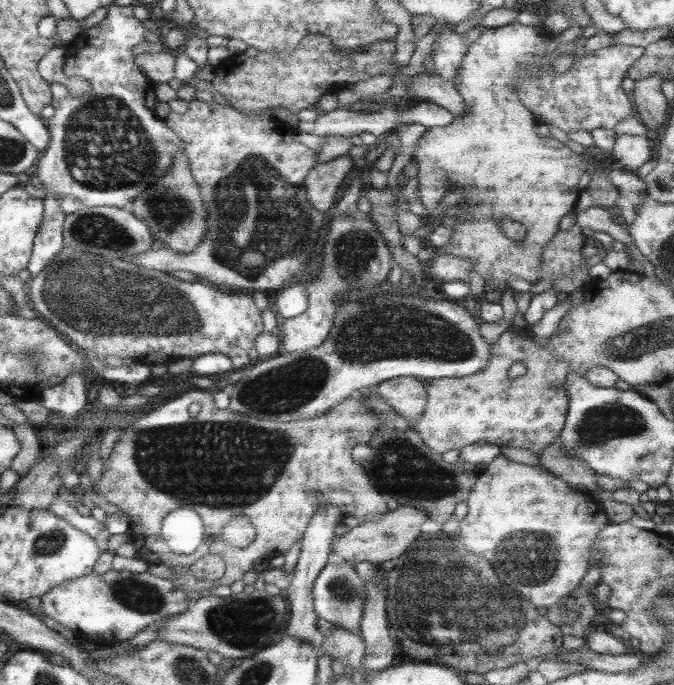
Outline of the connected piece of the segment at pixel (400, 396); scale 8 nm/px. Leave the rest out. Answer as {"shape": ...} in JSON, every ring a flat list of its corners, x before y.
{"shape":[[411,377,389,379,376,384,373,391,383,398,397,416,405,421,415,420,425,408,424,382]]}

